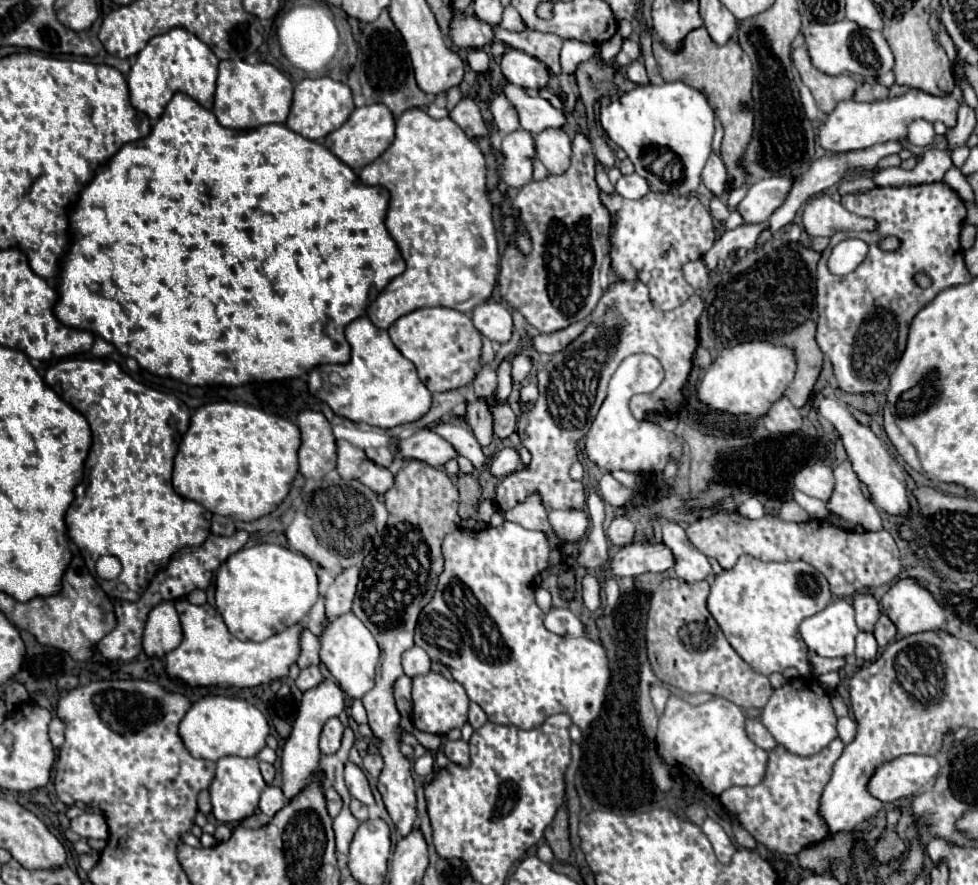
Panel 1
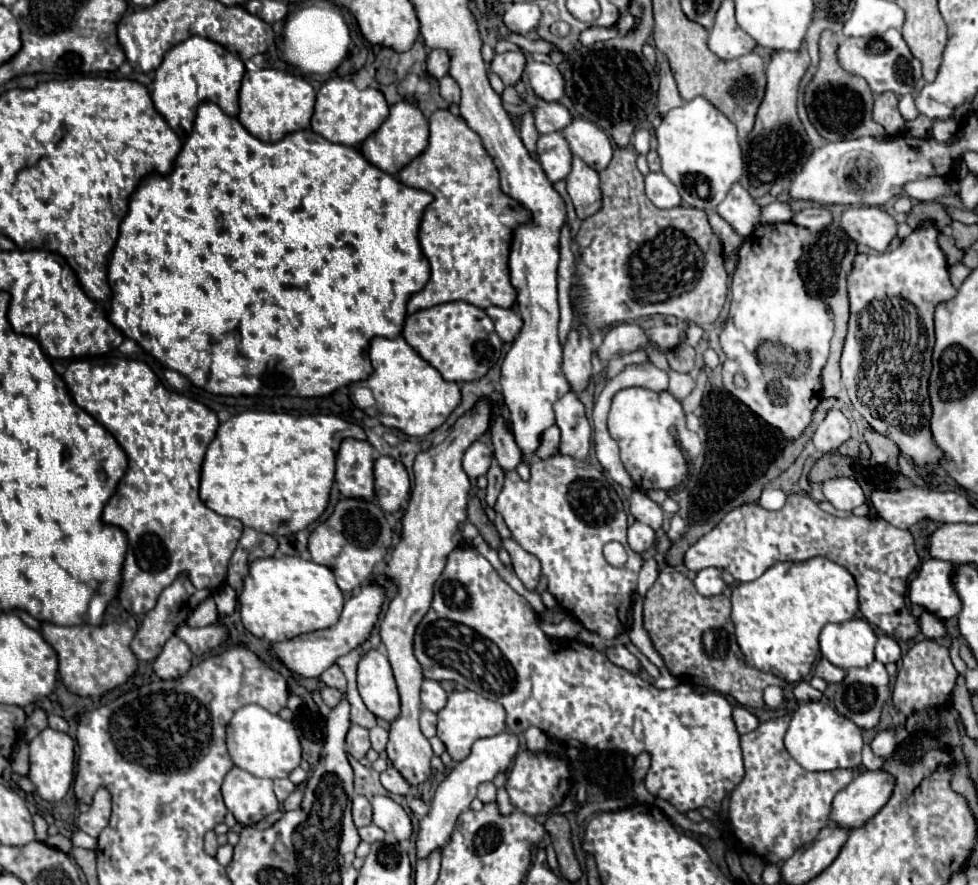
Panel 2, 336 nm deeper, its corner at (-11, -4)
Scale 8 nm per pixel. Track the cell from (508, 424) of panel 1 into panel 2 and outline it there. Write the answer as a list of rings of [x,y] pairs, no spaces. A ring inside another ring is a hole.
[[[502,415],[494,417],[490,423],[490,435],[492,435],[492,443],[494,443],[494,457],[498,461],[498,465],[504,471],[516,469],[518,463],[522,461],[522,453],[520,447],[514,441],[512,431],[508,429],[508,423],[504,421]]]

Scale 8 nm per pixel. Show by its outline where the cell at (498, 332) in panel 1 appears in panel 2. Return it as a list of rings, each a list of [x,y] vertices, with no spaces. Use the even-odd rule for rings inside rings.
[[[488,307],[486,309],[486,315],[492,319],[494,327],[496,327],[496,333],[502,341],[506,343],[512,343],[516,339],[516,335],[520,333],[522,329],[522,319],[516,311],[512,309],[502,309],[502,307]]]

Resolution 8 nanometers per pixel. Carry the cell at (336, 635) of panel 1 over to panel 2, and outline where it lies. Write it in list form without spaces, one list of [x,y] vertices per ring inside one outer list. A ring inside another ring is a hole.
[[[370,649],[358,663],[358,691],[364,705],[380,719],[392,721],[400,713],[400,697],[386,655]]]

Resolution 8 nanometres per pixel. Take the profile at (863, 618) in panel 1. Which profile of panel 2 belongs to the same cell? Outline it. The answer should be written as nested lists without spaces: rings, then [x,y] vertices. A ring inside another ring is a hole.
[[[880,635],[876,643],[876,659],[882,663],[896,663],[900,659],[900,645],[896,643],[896,639],[892,639],[890,635]]]

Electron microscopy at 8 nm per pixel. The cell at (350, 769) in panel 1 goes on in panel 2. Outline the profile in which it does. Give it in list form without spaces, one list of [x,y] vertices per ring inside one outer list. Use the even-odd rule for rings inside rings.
[[[374,795],[370,797],[374,823],[385,832],[384,843],[395,845],[412,835],[412,825],[408,813],[390,797]]]

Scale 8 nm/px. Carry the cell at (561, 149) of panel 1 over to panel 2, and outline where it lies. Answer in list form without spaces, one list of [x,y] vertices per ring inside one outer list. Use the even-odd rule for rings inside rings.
[[[574,155],[572,169],[566,177],[566,189],[580,219],[586,219],[588,215],[594,215],[600,209],[598,183],[598,173],[590,165],[586,165],[578,155]]]

